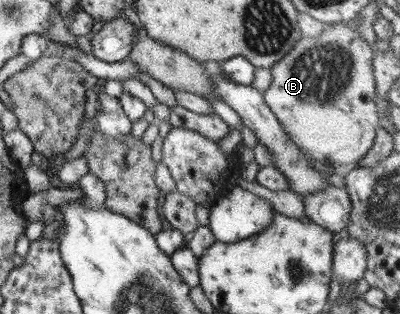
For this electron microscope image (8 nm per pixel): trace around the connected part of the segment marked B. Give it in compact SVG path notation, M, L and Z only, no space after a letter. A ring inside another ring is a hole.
M357 18L351 21L329 24L327 30L314 38L302 37L285 57L271 65L271 81L265 89L263 100L275 116L275 119L300 151L309 158L333 167L357 163L373 143L376 129L380 124L377 108L374 104L373 66L374 52L370 45L362 41L357 34Z

